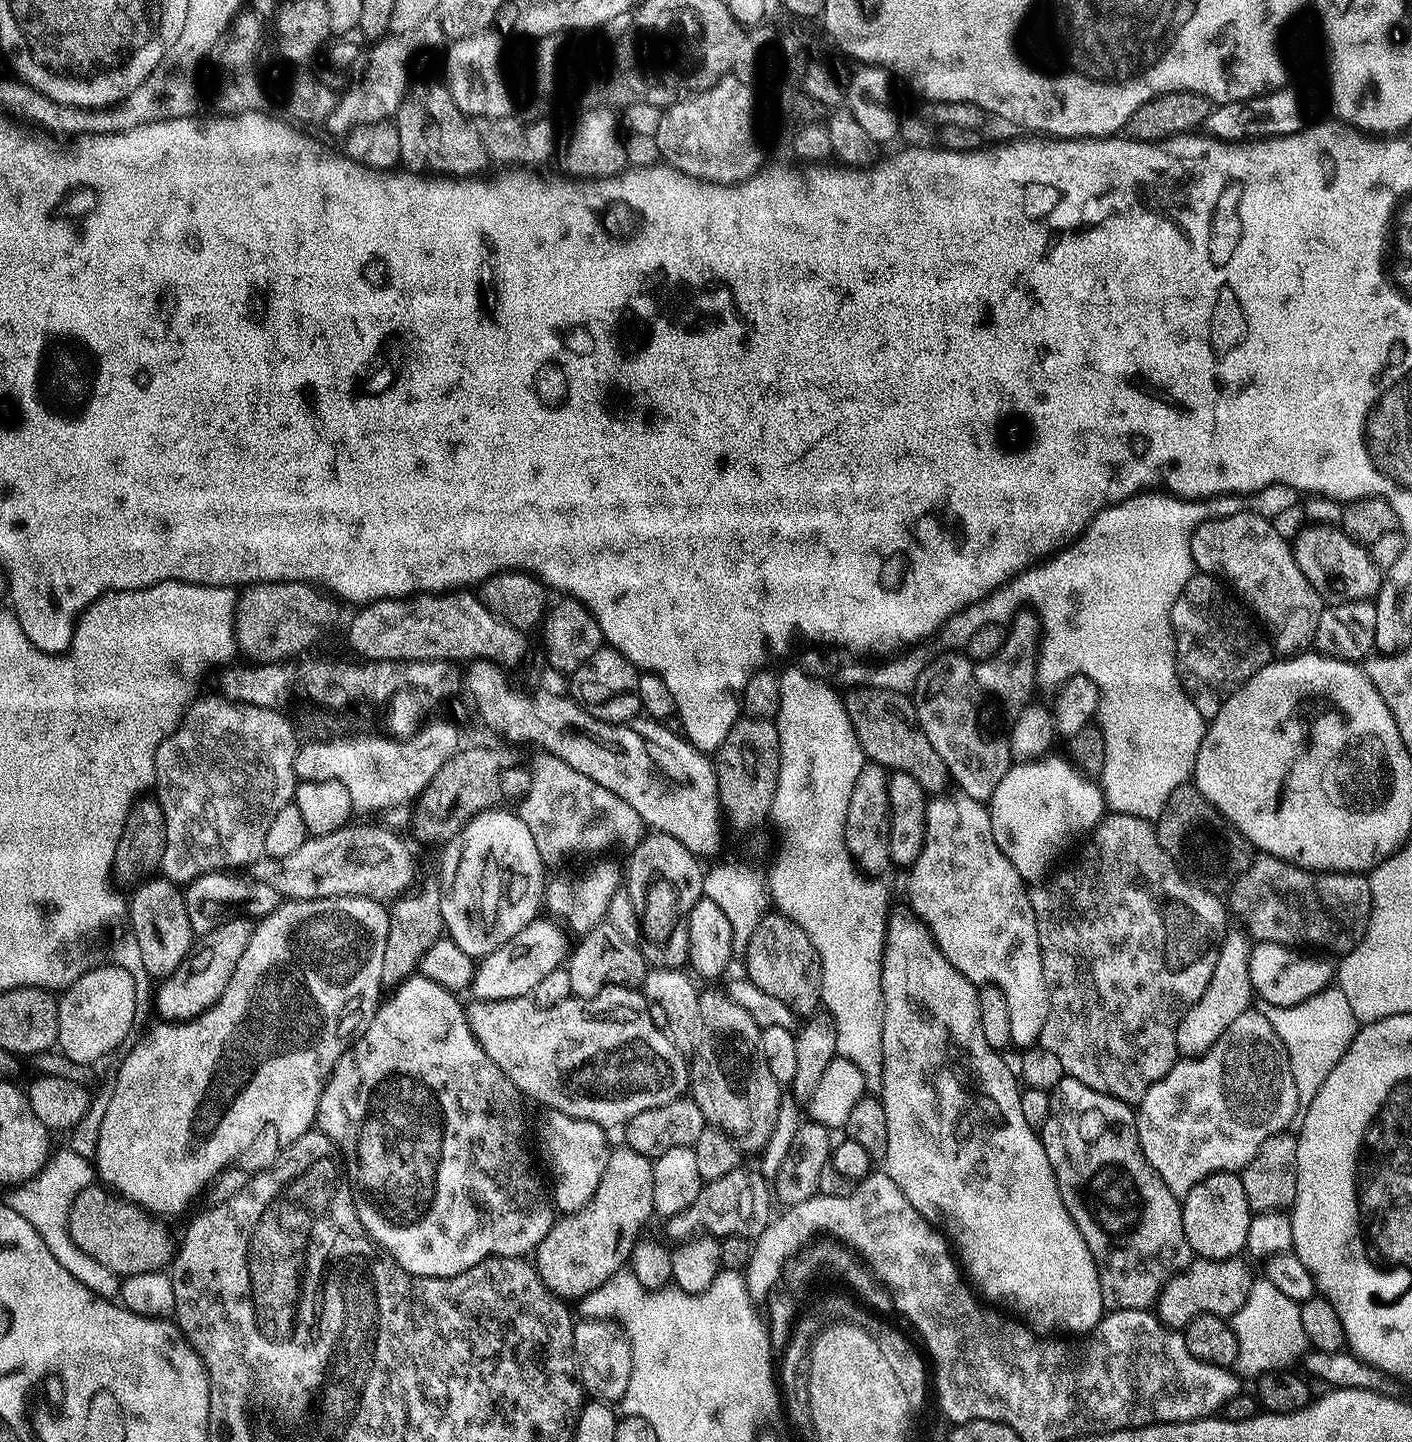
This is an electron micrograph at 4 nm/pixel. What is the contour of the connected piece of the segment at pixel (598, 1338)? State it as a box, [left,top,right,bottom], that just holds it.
[574,1319,632,1402]

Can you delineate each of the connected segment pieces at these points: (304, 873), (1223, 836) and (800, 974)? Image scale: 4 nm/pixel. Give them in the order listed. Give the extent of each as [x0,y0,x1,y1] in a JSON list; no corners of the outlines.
[[250,824,416,902],[1154,782,1254,892],[742,910,822,1017]]

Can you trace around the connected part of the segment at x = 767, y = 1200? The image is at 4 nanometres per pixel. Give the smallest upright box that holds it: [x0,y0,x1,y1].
[667,1167,774,1238]

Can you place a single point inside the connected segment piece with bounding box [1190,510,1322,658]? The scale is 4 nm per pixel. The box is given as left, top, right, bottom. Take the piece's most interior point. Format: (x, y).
(1245, 548)

